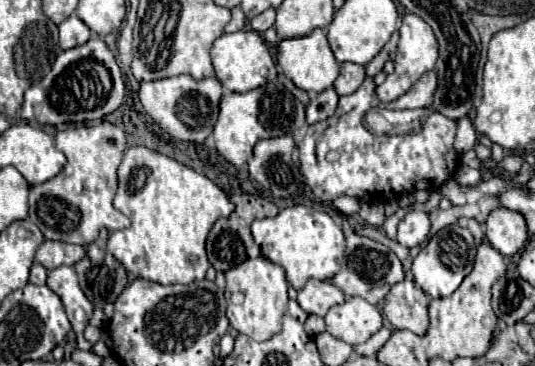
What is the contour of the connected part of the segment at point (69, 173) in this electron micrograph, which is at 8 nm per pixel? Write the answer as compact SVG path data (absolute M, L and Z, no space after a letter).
M99 123L93 127L69 127L57 133L55 137L57 149L67 155L67 167L53 179L33 185L29 189L29 219L41 229L45 239L53 241L65 241L65 243L75 243L75 245L89 245L97 239L99 229L105 227L107 231L119 231L127 229L131 221L113 207L113 195L117 191L117 167L121 163L123 151L125 151L125 133L113 125L113 123Z

